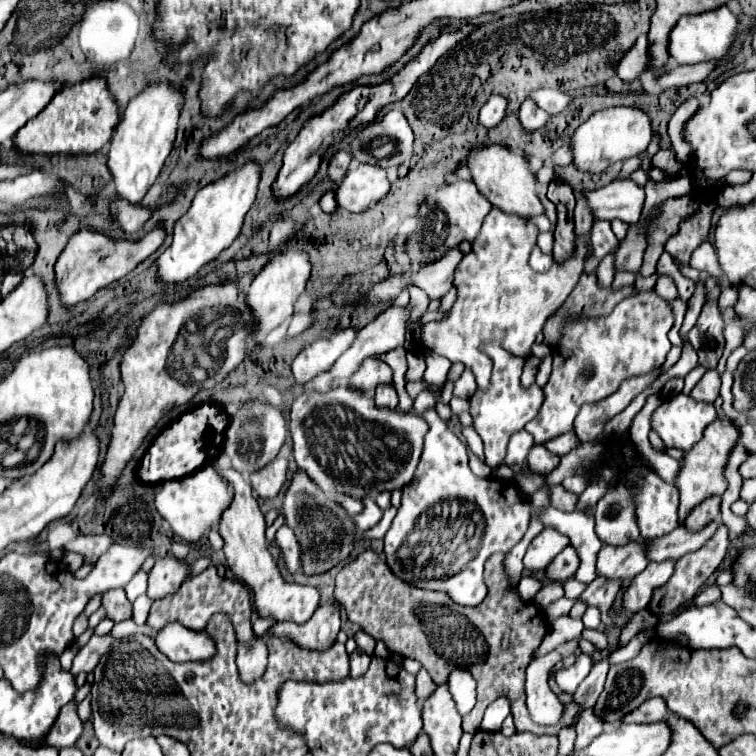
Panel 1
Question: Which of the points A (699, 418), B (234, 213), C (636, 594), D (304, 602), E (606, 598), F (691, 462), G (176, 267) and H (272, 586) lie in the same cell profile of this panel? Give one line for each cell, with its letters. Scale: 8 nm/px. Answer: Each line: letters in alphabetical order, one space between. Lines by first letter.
A
B G
C
D H
E
F

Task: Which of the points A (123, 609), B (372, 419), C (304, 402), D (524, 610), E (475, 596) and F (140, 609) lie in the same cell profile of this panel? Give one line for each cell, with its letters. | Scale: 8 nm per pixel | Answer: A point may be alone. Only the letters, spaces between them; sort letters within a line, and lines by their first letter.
A
B C
D
E
F

